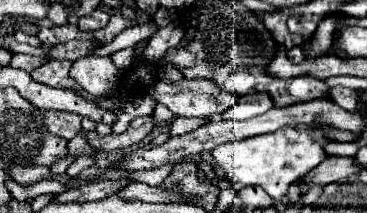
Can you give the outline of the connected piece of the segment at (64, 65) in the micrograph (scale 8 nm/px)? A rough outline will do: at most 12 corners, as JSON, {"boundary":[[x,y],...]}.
{"boundary":[[50,60],[30,76],[52,88],[76,88],[68,76],[72,62]]}

